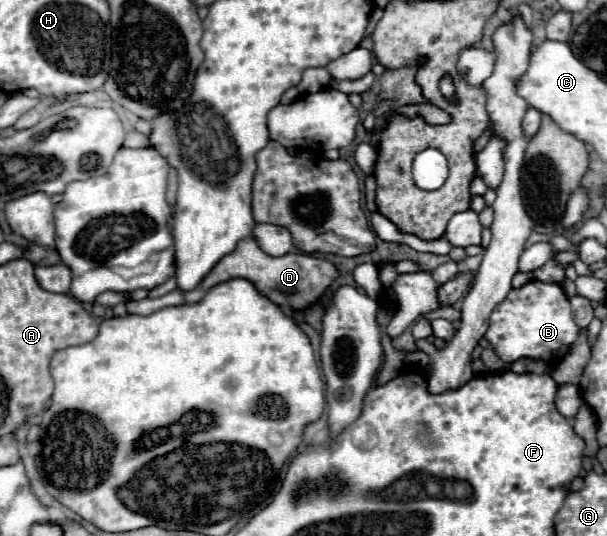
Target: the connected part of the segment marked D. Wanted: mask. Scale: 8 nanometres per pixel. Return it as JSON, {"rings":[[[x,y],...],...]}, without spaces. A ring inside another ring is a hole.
{"rings":[[[242,239],[236,251],[226,255],[194,291],[184,293],[186,303],[198,303],[214,285],[236,277],[248,279],[250,283],[254,283],[260,295],[268,297],[286,313],[292,313],[292,311],[306,311],[308,307],[318,303],[320,297],[326,293],[326,289],[332,285],[332,281],[338,277],[338,269],[334,263],[312,257],[308,253],[286,253],[284,257],[272,257],[258,247],[256,239]]]}

